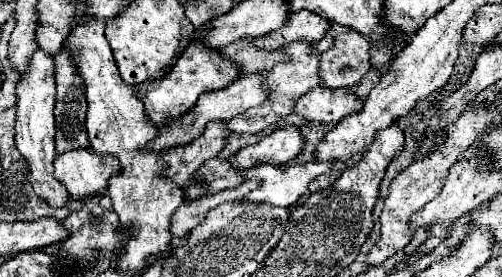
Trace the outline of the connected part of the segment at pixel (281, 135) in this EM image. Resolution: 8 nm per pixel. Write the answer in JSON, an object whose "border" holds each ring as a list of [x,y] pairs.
{"border":[[[281,126],[255,146],[245,146],[239,150],[235,156],[231,156],[231,162],[241,170],[257,164],[281,166],[293,160],[301,152],[303,144],[303,136],[295,126]]]}

